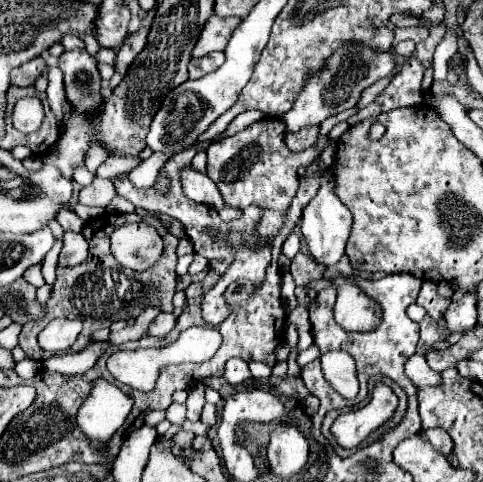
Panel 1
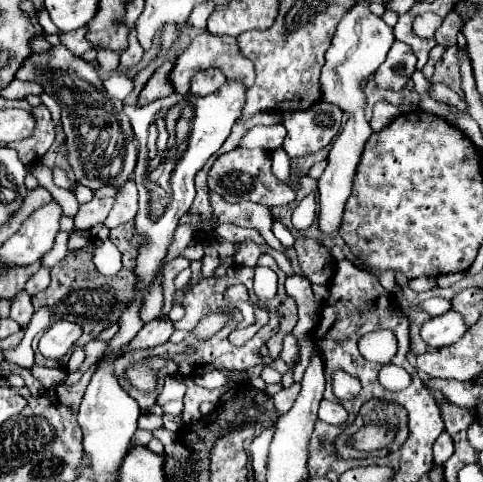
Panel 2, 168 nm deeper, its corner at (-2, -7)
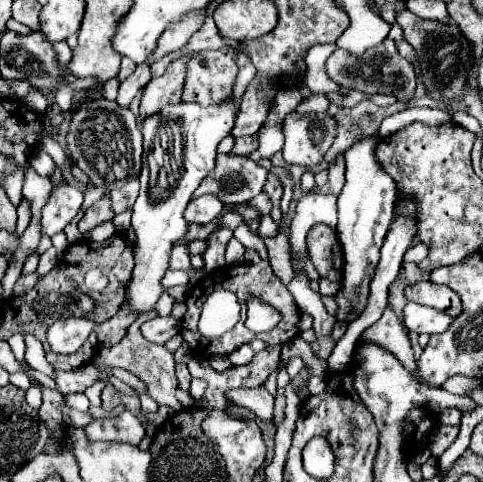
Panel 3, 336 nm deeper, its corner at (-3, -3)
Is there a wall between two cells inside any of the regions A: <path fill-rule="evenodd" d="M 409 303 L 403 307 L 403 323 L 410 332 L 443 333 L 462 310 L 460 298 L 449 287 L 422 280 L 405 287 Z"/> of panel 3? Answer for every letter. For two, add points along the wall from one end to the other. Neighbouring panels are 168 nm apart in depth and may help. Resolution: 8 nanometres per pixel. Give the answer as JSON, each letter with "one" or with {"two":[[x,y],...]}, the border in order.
{"A":{"two":[[409,302],[413,301],[433,306],[451,318]]}}

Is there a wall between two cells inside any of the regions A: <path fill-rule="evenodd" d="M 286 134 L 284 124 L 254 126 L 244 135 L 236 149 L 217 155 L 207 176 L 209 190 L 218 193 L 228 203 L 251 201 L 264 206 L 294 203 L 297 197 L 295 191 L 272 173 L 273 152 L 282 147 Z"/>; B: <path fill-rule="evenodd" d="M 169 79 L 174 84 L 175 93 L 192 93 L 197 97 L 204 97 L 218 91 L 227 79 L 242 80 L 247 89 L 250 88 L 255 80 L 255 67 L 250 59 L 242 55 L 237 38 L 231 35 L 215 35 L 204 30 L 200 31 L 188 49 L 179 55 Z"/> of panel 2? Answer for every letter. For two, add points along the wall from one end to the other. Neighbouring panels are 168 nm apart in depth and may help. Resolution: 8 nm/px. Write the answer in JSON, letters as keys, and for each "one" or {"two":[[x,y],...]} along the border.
{"A":{"two":[[239,146],[268,148],[272,152]]},"B":{"two":[[227,78],[216,66],[210,65],[198,70],[191,77],[189,92]]}}

